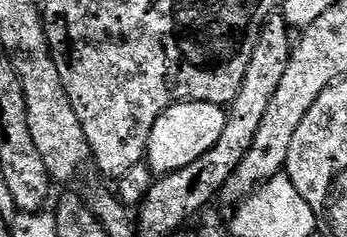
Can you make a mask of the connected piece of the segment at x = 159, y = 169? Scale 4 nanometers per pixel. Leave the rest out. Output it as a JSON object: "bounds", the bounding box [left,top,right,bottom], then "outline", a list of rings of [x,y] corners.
{"bounds":[145,102,228,175],"outline":[[[178,102],[170,106],[153,124],[145,162],[156,175],[177,172],[203,157],[220,140],[225,129],[228,111],[208,102]]]}

